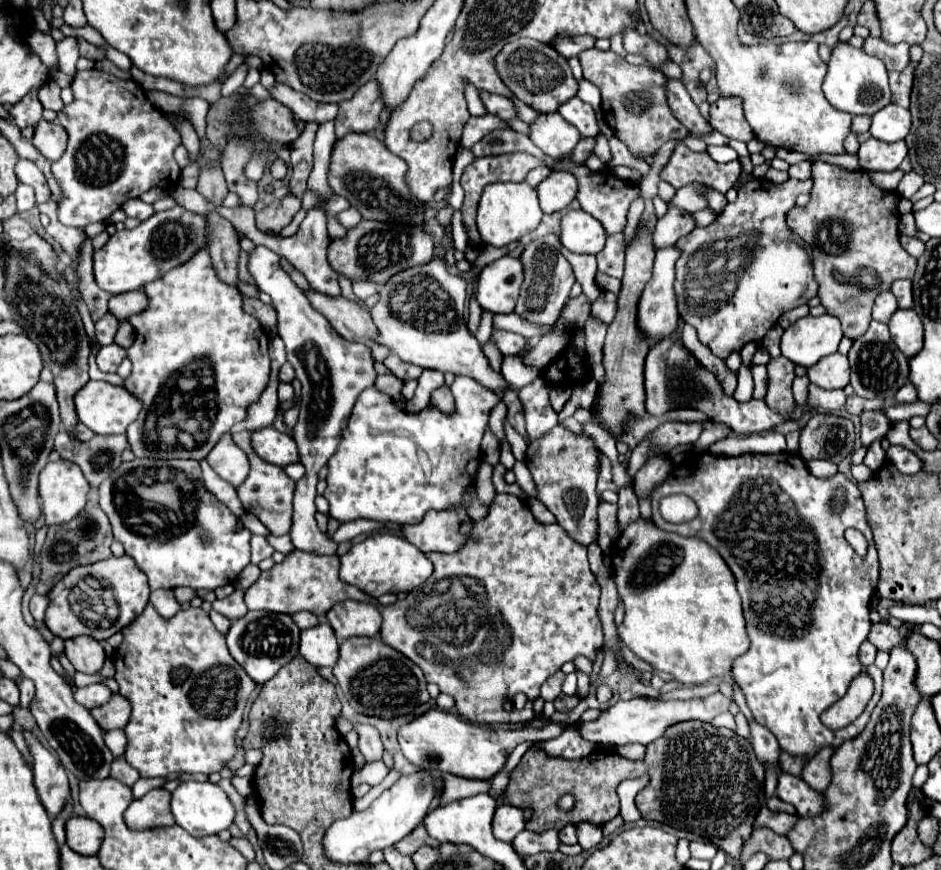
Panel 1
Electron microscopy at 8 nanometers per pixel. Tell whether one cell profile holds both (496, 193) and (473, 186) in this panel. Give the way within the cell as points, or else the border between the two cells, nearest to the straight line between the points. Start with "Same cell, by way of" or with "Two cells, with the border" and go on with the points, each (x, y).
Two cells, with the border (485, 247), (476, 225), (476, 211), (485, 186), (499, 182), (521, 183), (525, 181)

